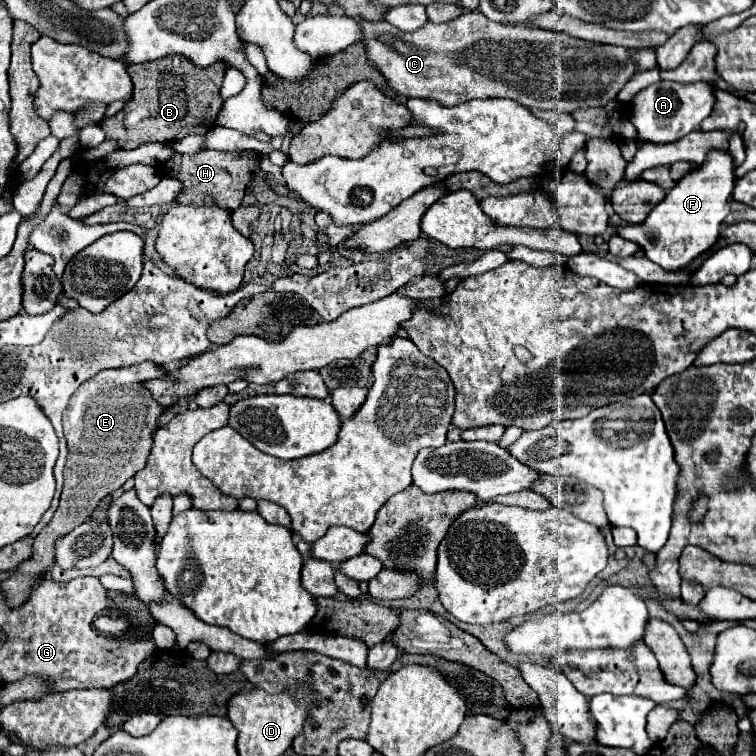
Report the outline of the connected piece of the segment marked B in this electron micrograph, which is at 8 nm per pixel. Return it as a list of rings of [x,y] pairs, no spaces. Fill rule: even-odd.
[[[170,55],[158,61],[128,65],[134,83],[130,103],[112,117],[100,121],[106,137],[118,141],[120,149],[136,149],[144,143],[172,143],[186,135],[206,135],[214,125],[222,107],[220,87],[226,65],[214,63],[198,69],[188,57]]]

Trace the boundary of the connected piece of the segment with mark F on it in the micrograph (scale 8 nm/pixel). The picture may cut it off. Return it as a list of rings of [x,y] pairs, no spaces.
[[[710,149],[702,167],[698,165],[676,187],[668,191],[664,201],[660,201],[646,221],[640,227],[622,227],[618,225],[618,233],[624,239],[636,241],[646,257],[660,265],[662,269],[676,271],[686,267],[692,259],[696,259],[702,251],[708,251],[720,233],[720,227],[730,213],[730,201],[734,191],[734,159],[728,149]]]

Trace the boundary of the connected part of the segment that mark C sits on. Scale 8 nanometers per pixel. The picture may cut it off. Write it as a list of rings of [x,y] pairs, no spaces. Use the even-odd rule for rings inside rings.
[[[464,11],[460,17],[448,23],[428,21],[414,33],[400,33],[394,25],[382,21],[364,21],[354,17],[362,27],[362,43],[366,47],[368,61],[386,77],[392,91],[404,97],[434,99],[444,107],[452,107],[470,99],[508,97],[524,107],[556,109],[572,113],[576,109],[600,107],[618,95],[618,91],[632,79],[634,65],[628,59],[626,47],[600,45],[592,41],[574,39],[564,33],[530,29],[524,25],[502,25],[482,17],[480,11]]]

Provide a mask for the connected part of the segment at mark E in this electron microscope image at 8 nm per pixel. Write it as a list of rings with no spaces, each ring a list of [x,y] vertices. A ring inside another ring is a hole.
[[[144,361],[132,367],[106,369],[90,377],[72,395],[68,409],[64,411],[64,437],[68,441],[68,459],[64,467],[64,489],[60,505],[52,521],[36,535],[34,553],[30,561],[22,561],[18,573],[12,579],[2,581],[10,605],[22,605],[30,593],[30,587],[40,581],[40,575],[54,561],[54,539],[70,533],[84,523],[98,507],[100,499],[120,489],[140,469],[144,469],[150,455],[158,419],[166,407],[158,405],[150,391],[144,387],[146,379],[164,377],[166,371],[154,361]]]

